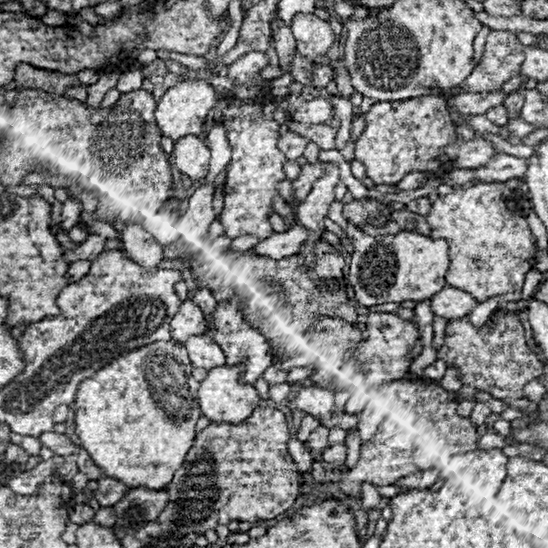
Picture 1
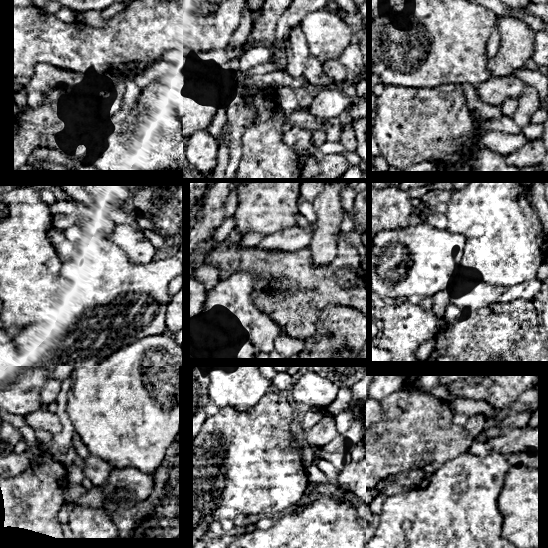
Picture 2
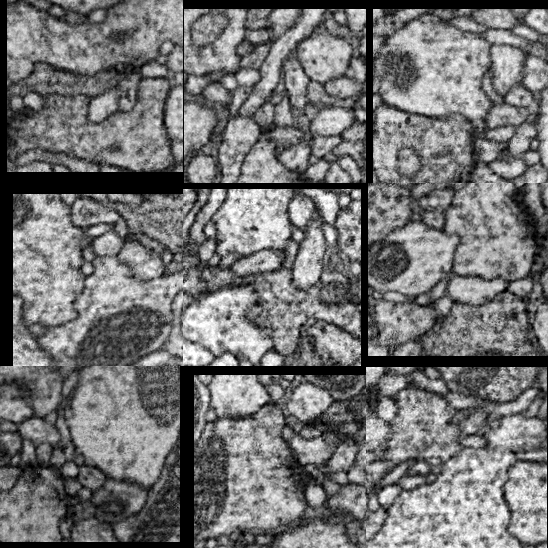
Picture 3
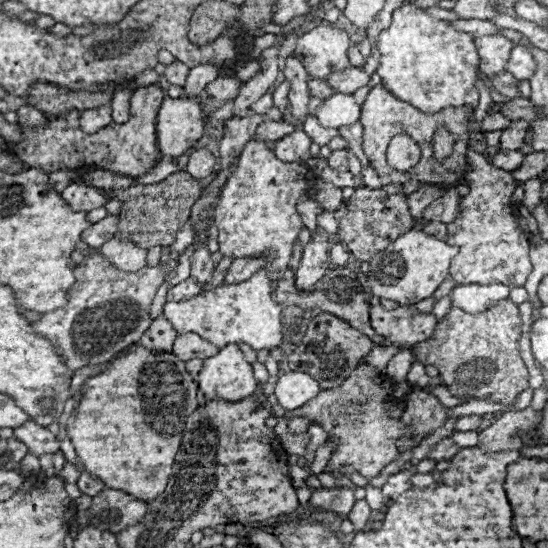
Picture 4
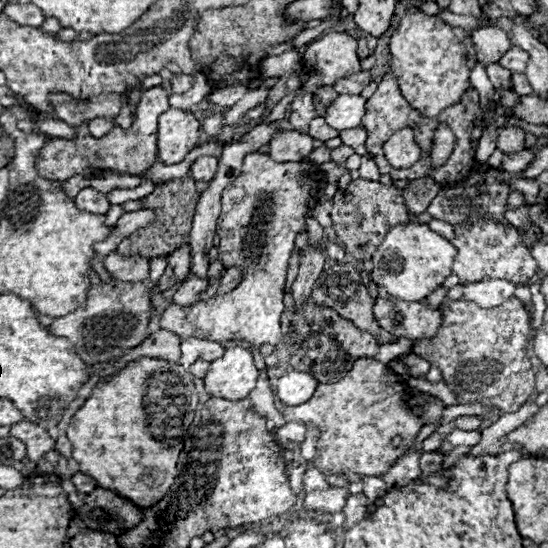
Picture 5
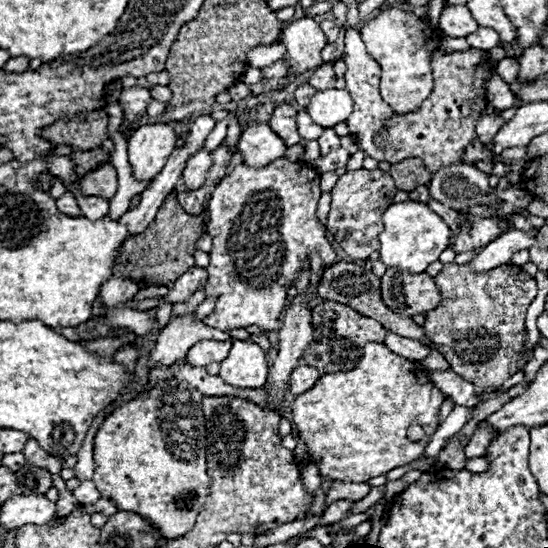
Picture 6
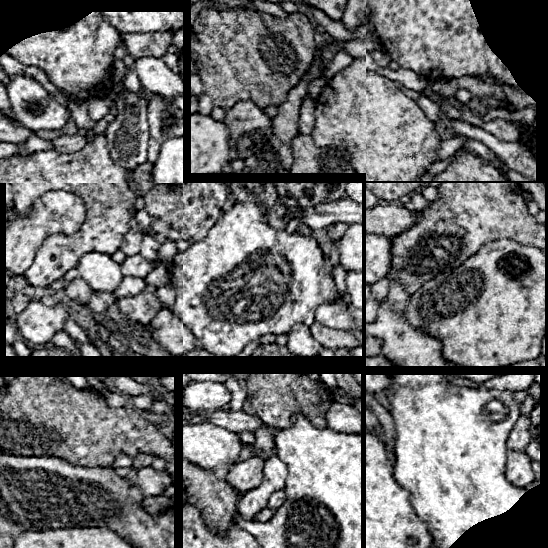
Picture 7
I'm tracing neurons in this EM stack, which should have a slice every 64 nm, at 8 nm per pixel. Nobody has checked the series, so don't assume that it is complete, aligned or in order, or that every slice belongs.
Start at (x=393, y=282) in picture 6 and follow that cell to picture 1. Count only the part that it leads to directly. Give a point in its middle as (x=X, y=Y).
(x=390, y=339)

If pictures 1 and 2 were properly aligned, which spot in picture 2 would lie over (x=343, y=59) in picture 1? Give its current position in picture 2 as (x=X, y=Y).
(x=352, y=53)

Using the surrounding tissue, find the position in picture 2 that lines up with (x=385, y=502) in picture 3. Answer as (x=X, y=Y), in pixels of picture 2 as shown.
(x=379, y=506)

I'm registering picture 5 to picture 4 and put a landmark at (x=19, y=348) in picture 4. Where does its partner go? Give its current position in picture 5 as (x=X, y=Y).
(x=24, y=354)

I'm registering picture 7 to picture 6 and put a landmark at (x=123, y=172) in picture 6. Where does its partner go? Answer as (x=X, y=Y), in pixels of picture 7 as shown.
(x=234, y=457)

